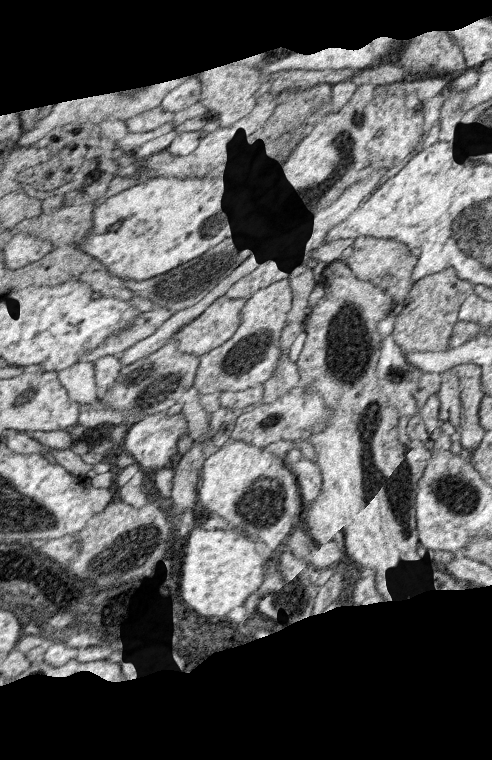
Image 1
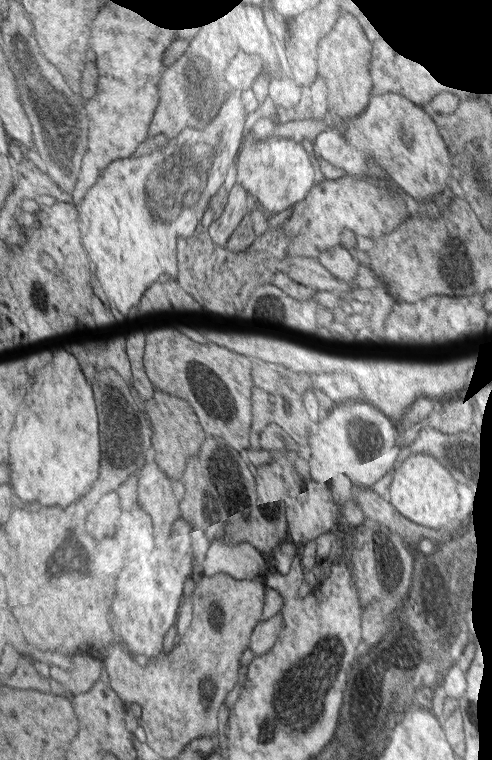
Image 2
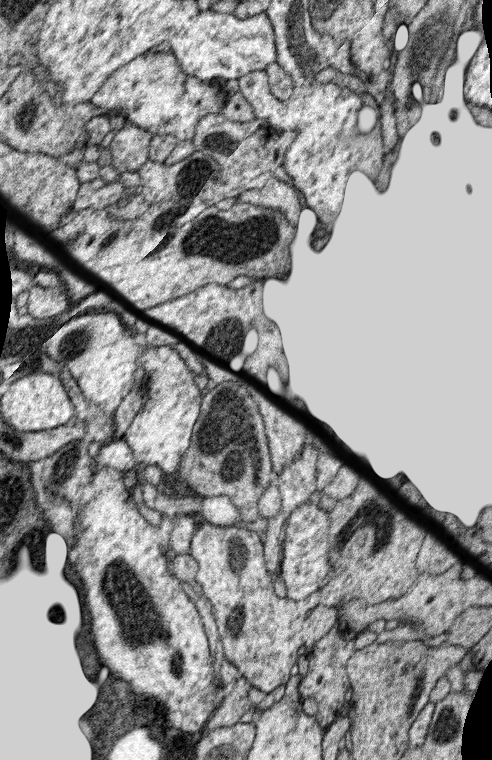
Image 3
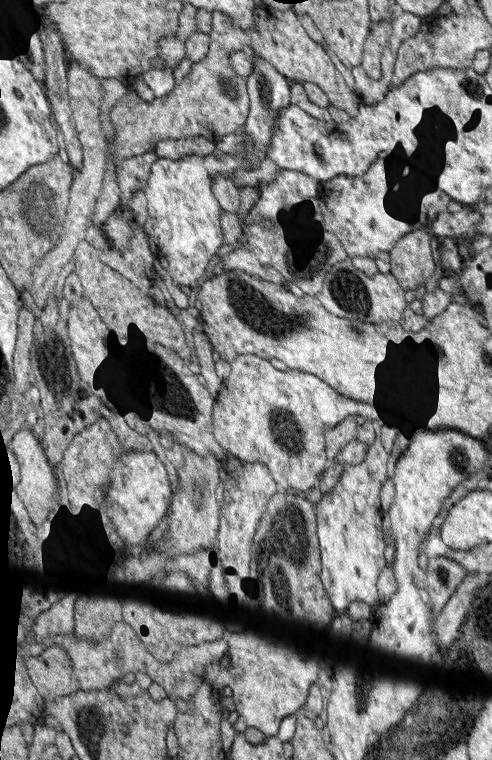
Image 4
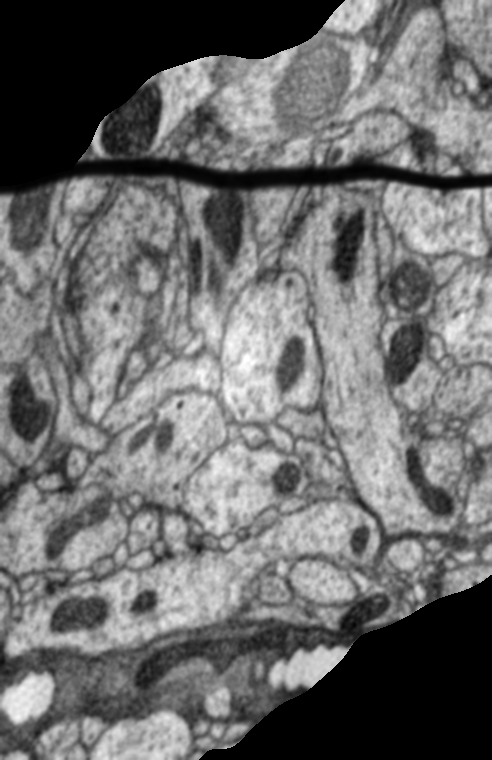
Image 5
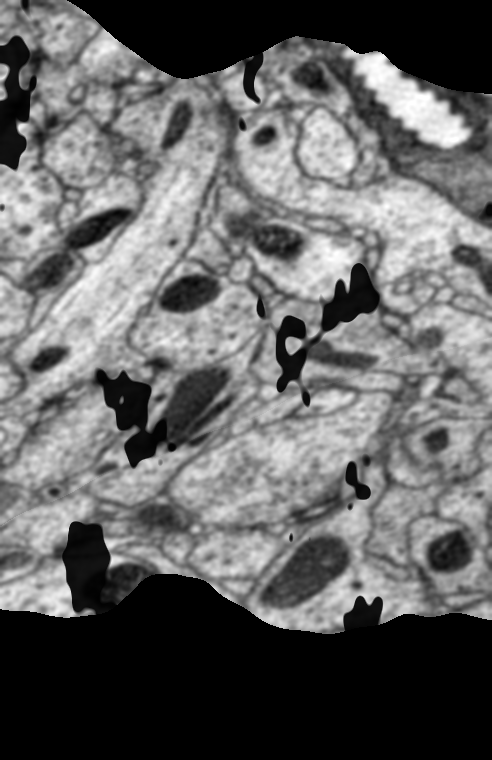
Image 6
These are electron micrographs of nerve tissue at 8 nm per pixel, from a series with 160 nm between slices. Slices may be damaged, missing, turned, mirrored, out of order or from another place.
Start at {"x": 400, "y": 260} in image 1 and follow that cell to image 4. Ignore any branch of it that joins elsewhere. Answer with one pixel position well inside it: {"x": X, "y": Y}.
{"x": 245, "y": 260}

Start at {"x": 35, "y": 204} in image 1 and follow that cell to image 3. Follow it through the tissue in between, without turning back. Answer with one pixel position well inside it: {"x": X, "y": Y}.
{"x": 437, "y": 552}

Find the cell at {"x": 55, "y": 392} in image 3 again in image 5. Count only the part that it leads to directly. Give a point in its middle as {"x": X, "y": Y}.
{"x": 316, "y": 581}

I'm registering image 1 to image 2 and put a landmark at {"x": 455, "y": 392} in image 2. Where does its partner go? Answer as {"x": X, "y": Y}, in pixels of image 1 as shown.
{"x": 356, "y": 575}

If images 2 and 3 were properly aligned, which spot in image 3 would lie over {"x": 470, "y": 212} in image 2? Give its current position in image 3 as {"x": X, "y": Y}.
{"x": 32, "y": 62}

